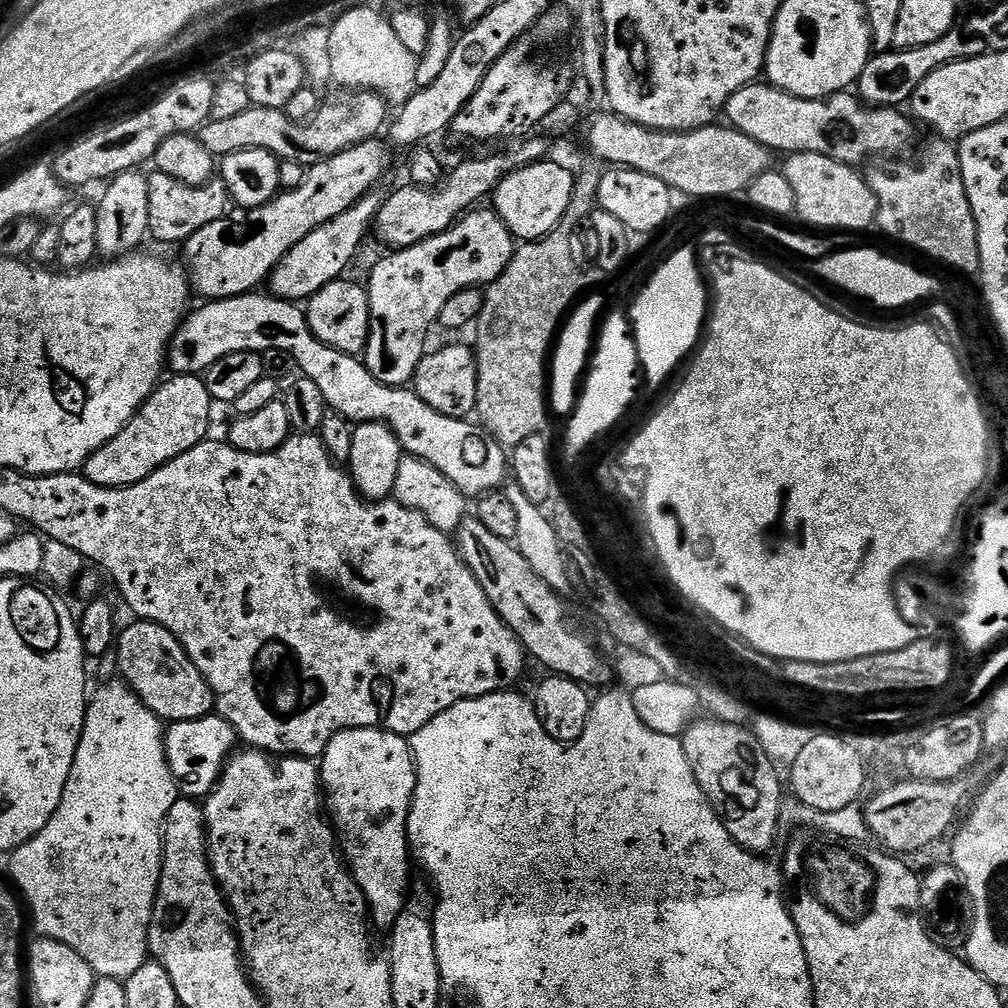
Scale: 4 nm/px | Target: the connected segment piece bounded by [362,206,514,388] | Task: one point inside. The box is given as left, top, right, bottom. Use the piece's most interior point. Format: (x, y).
(408, 290)

